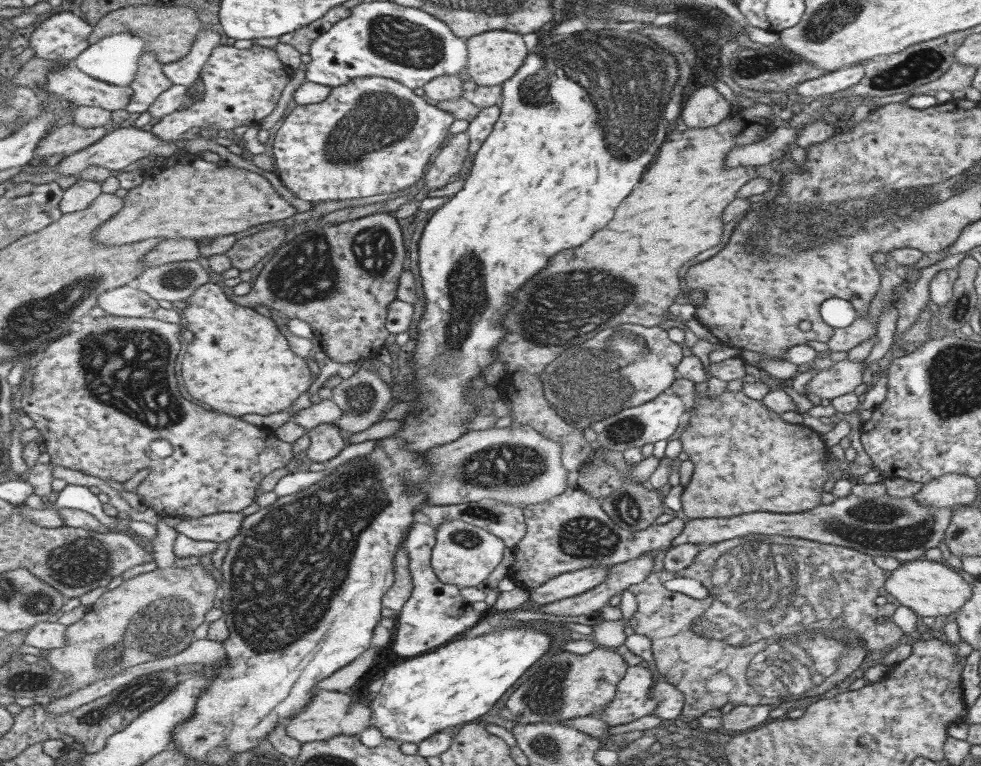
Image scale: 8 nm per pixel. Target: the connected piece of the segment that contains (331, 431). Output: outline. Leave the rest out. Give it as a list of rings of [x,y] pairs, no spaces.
[[[323,424],[308,432],[310,447],[305,450],[306,456],[312,461],[321,462],[325,465],[339,456],[339,453],[347,447],[345,438],[341,436],[339,428],[335,424]]]

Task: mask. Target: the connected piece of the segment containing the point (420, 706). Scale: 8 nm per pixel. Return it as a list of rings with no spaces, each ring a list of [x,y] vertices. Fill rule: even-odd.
[[[519,626],[519,628],[511,628],[508,627],[506,629],[501,629],[499,631],[493,631],[493,633],[487,633],[487,635],[480,635],[479,637],[474,637],[472,639],[455,639],[449,642],[447,645],[440,647],[439,649],[435,649],[434,651],[429,651],[421,656],[413,657],[412,659],[408,659],[403,661],[401,664],[397,666],[391,667],[387,670],[387,674],[384,676],[384,683],[381,687],[381,690],[372,695],[372,700],[370,702],[370,707],[372,708],[372,719],[370,724],[377,728],[382,736],[387,738],[392,738],[393,740],[400,741],[400,743],[414,742],[415,744],[419,744],[424,740],[430,738],[434,734],[437,734],[441,731],[448,731],[453,726],[459,726],[459,724],[468,724],[473,720],[477,720],[483,714],[487,714],[487,712],[491,710],[495,710],[495,700],[541,656],[541,654],[545,654],[548,651],[551,645],[551,640],[549,640],[549,636],[547,634],[541,634],[541,632],[533,632],[533,630],[529,630],[529,628],[523,628],[523,626]]]

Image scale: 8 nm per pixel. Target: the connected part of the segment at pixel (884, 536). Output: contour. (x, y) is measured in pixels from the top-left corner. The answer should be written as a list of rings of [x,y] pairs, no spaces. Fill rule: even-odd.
[[[851,494],[836,498],[831,504],[820,504],[805,512],[784,514],[751,512],[750,514],[733,515],[727,518],[697,518],[684,519],[682,531],[671,539],[670,546],[679,544],[696,544],[705,549],[708,546],[739,537],[756,537],[760,535],[775,535],[796,539],[813,540],[821,544],[841,545],[863,554],[873,556],[891,556],[897,561],[911,561],[923,558],[925,550],[935,548],[943,538],[945,529],[948,527],[954,508],[937,508],[929,505],[921,506],[915,503],[915,498],[895,498],[884,495],[875,499],[863,499]]]

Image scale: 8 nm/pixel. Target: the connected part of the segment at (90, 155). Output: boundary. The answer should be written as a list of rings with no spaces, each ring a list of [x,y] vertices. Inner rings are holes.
[[[112,127],[110,133],[103,137],[98,143],[92,144],[75,154],[66,156],[59,165],[57,165],[57,173],[67,174],[67,176],[79,176],[85,168],[89,166],[103,166],[109,168],[113,173],[118,172],[120,169],[133,164],[133,162],[141,162],[144,158],[156,154],[156,156],[166,156],[177,150],[176,141],[166,141],[160,139],[150,127]]]

